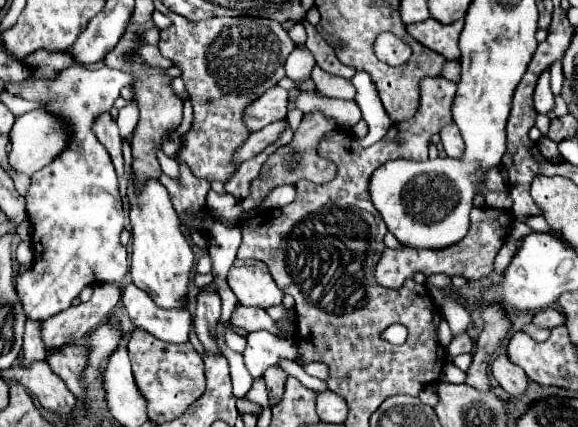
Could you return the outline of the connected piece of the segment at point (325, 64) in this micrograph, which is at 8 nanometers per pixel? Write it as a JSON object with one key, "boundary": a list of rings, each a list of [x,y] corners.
{"boundary":[[[303,24],[303,26],[307,28],[307,42],[305,42],[305,46],[311,50],[311,54],[317,60],[317,64],[321,66],[321,70],[325,70],[329,74],[339,74],[343,78],[353,78],[355,68],[345,66],[343,62],[337,60],[335,50],[323,40],[323,36],[315,30],[315,26],[311,26],[311,24]]]}

